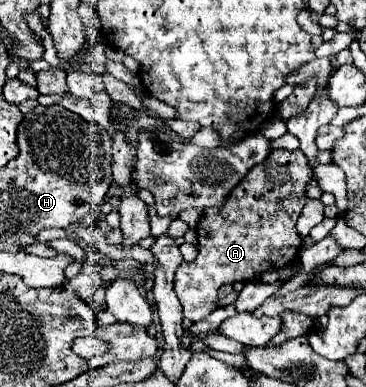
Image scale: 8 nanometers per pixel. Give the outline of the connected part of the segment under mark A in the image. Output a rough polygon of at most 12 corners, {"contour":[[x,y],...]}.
{"contour":[[275,149],[197,225],[175,271],[187,319],[221,285],[299,259],[311,173]]}

